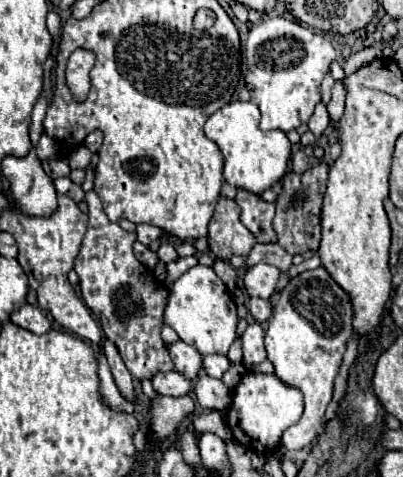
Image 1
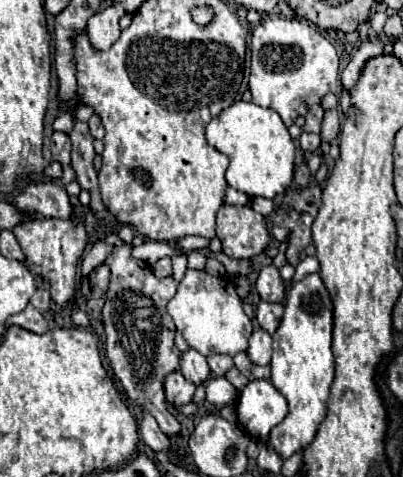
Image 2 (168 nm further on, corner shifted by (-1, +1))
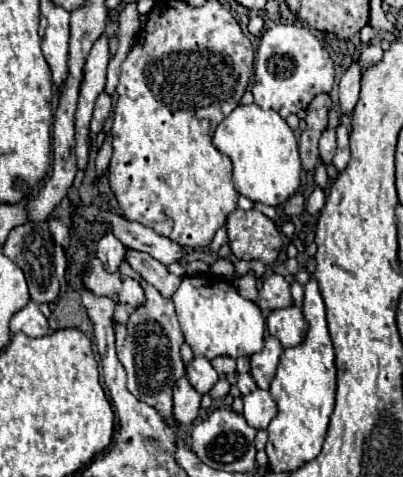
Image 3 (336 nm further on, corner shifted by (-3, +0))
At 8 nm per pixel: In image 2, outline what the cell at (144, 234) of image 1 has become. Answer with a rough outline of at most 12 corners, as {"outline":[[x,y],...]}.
{"outline":[[201,236],[183,238],[183,250],[207,250],[209,240]]}

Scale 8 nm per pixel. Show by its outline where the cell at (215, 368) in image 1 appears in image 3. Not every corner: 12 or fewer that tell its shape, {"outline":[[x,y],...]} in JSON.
{"outline":[[215,357],[211,363],[221,379],[235,377],[233,357]]}

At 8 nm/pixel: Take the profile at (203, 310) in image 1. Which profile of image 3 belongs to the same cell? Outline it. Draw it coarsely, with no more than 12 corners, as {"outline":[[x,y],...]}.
{"outline":[[185,275],[173,303],[195,355],[261,351],[265,319],[233,283]]}

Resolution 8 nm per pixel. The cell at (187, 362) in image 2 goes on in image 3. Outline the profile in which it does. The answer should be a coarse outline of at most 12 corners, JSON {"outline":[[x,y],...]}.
{"outline":[[193,357],[187,379],[205,395],[219,377],[209,359]]}

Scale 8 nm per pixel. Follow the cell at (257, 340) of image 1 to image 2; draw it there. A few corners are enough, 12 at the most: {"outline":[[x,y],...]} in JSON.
{"outline":[[255,328],[249,338],[253,364],[271,362],[271,334]]}

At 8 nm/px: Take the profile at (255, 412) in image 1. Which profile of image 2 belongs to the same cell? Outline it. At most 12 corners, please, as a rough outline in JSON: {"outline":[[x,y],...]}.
{"outline":[[269,380],[239,394],[241,426],[265,442],[287,416],[287,400]]}

